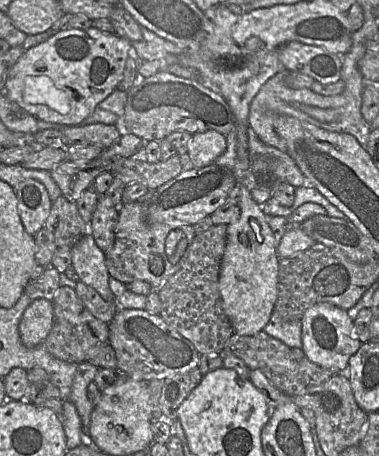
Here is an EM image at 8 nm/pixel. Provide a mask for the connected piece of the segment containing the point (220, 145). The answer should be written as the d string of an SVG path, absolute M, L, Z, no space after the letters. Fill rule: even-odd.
M215 130L195 133L188 143L189 157L195 168L211 165L226 150L226 137Z

